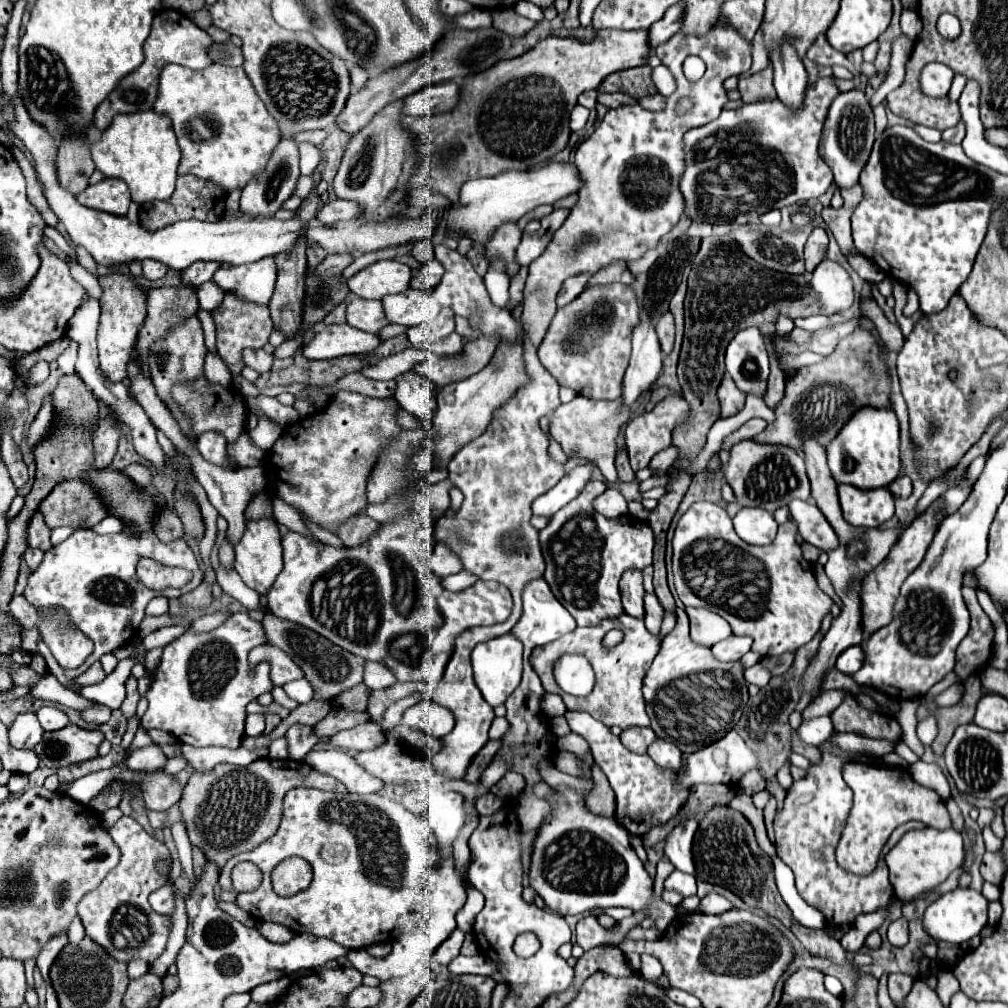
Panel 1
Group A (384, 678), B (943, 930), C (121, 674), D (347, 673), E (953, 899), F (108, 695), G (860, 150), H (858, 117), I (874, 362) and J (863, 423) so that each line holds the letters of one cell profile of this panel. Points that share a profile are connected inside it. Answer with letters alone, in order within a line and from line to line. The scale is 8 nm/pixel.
A
B E
C F
D
G H
I
J

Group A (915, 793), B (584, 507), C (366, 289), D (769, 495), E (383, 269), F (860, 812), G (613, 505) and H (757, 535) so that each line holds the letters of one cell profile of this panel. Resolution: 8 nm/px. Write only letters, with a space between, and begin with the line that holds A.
A F
B
C E
D
G
H

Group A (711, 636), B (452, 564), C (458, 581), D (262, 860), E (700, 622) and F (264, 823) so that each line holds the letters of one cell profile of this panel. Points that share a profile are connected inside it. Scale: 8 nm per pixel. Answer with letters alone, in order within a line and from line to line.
A E
B
C
D
F

